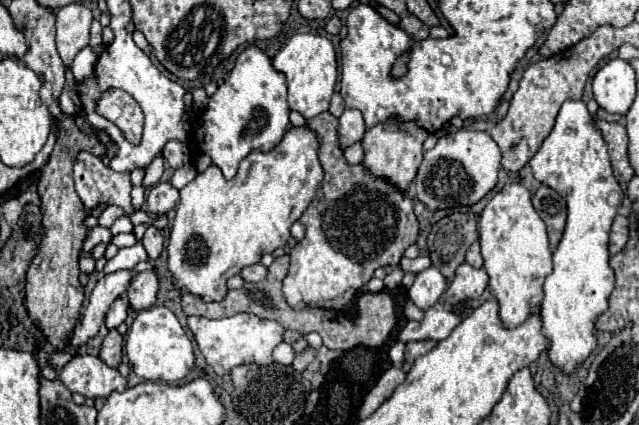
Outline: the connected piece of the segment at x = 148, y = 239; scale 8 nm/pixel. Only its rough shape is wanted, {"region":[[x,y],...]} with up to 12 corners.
{"region":[[148,226],[142,238],[150,260],[164,248],[164,238],[156,226]]}

